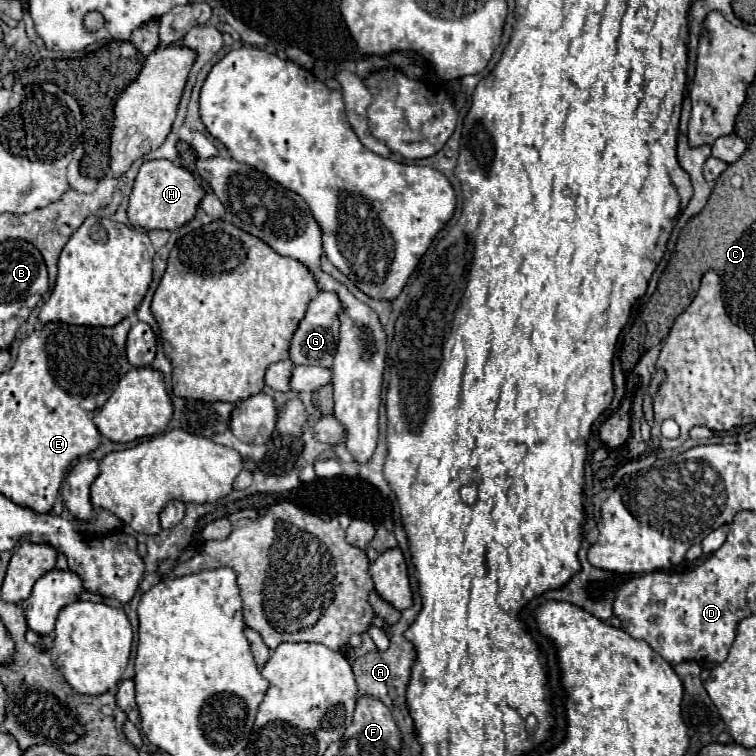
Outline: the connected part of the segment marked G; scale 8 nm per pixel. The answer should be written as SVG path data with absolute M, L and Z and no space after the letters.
M320 291L316 299L310 301L308 311L300 321L298 329L294 331L294 337L290 343L290 361L294 365L318 365L328 369L332 367L332 359L338 343L338 327L340 327L338 315L340 315L340 299L336 299L336 295Z

